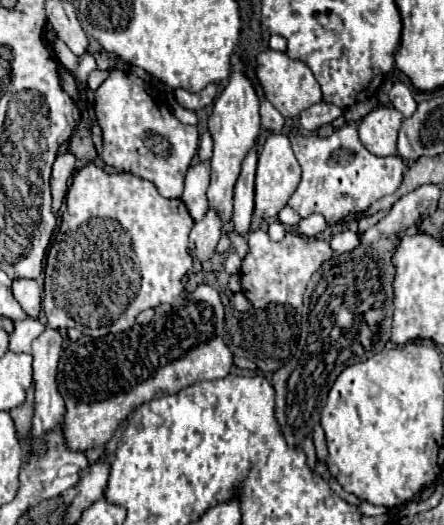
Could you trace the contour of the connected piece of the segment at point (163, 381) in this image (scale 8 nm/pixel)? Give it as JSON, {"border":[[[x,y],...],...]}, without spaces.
{"border":[[[200,285],[192,295],[188,295],[182,303],[174,305],[172,311],[164,319],[154,319],[148,325],[134,325],[130,331],[106,335],[100,339],[82,337],[74,343],[68,343],[62,351],[58,363],[58,391],[66,401],[66,415],[62,419],[62,431],[66,435],[66,447],[70,451],[88,451],[96,447],[104,447],[108,439],[114,435],[118,425],[144,401],[174,395],[198,381],[212,381],[226,377],[232,369],[232,353],[224,345],[224,305],[218,295],[208,285]]]}

